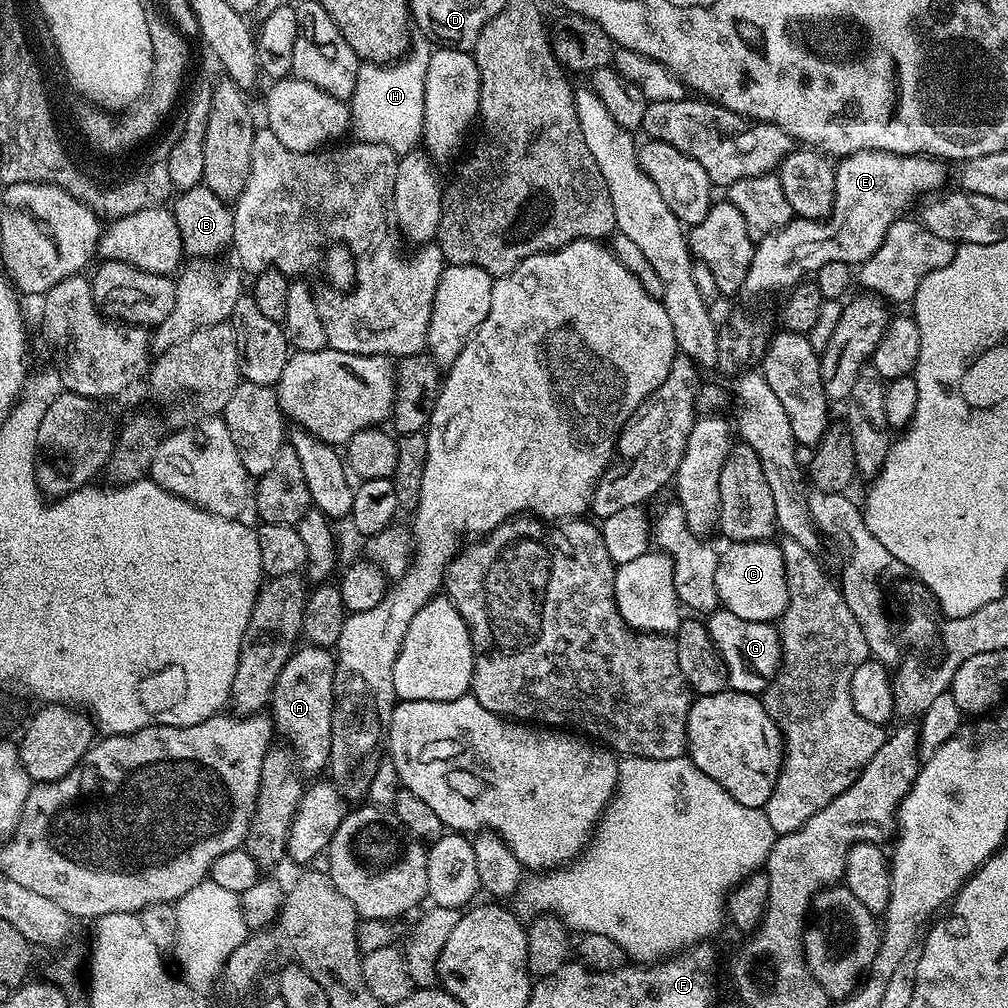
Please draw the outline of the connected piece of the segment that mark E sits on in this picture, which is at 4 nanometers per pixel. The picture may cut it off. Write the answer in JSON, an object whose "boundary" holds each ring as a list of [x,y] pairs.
{"boundary":[[[862,150],[843,157],[835,165],[836,181],[832,212],[822,220],[803,220],[794,218],[778,231],[761,237],[753,247],[750,269],[747,271],[743,293],[760,296],[770,292],[787,291],[795,284],[801,283],[807,274],[814,274],[826,262],[842,262],[849,266],[859,266],[872,257],[882,246],[886,230],[901,215],[903,208],[915,205],[921,198],[931,197],[945,187],[948,172],[945,161],[930,156],[895,156],[892,152]]]}

